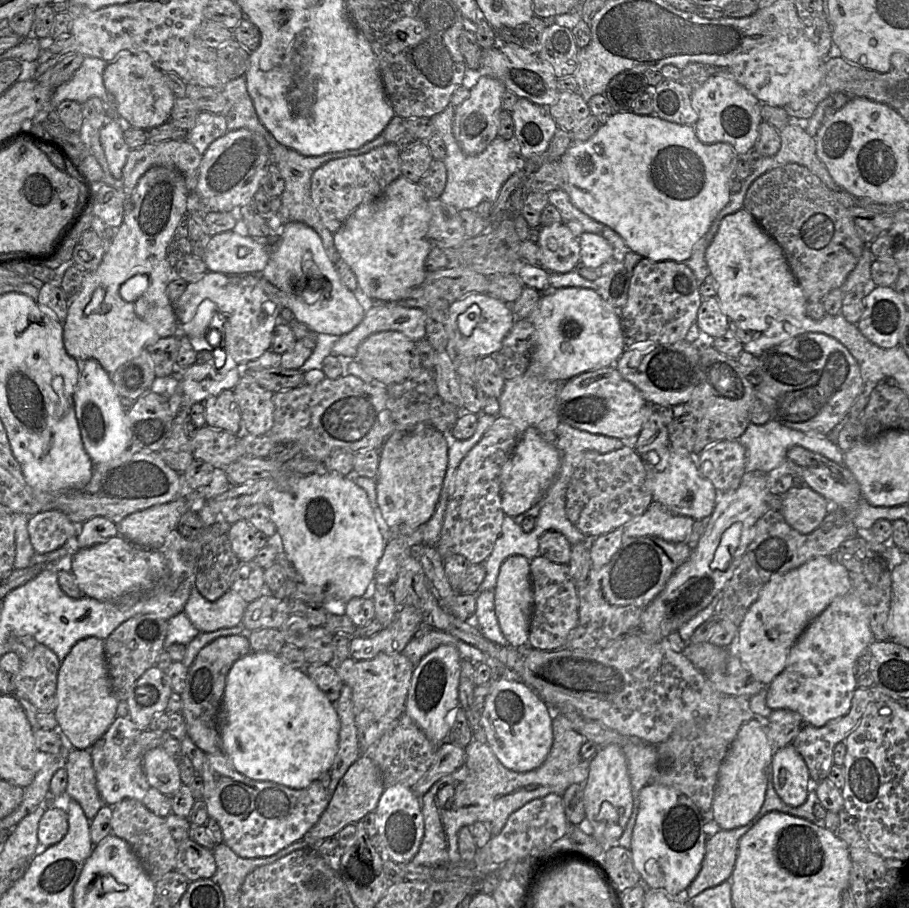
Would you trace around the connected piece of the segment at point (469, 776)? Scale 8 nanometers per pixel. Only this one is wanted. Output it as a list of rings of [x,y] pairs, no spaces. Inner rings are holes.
[[[552,710],[553,744],[545,761],[538,768],[528,772],[516,772],[506,768],[492,752],[486,742],[473,740],[465,747],[465,761],[454,772],[440,778],[429,791],[420,797],[424,819],[424,836],[420,848],[411,860],[416,865],[454,865],[460,862],[458,832],[463,826],[475,822],[491,822],[502,831],[508,817],[527,802],[550,793],[562,795],[574,783],[584,784],[589,775],[590,760],[583,760],[580,748],[586,738],[573,729],[571,723]]]

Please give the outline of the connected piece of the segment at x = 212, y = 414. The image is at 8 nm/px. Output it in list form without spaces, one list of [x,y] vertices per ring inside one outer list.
[[[226,389],[208,397],[205,406],[206,425],[220,428],[232,434],[241,434],[241,417],[233,390]]]

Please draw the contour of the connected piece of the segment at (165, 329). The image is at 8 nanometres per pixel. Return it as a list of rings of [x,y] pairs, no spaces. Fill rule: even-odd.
[[[154,166],[141,176],[132,193],[126,196],[123,221],[116,229],[101,263],[96,270],[88,271],[80,291],[69,301],[67,317],[63,323],[63,342],[70,356],[82,361],[95,359],[112,374],[159,339],[168,336],[180,338],[184,335],[183,325],[177,320],[173,303],[167,296],[168,283],[173,279],[173,271],[168,262],[168,245],[177,234],[178,226],[185,223],[190,209],[191,194],[179,170],[172,166]],[[136,274],[146,274],[149,279],[148,288],[143,294],[148,307],[144,317],[138,317],[134,303],[125,301],[120,294],[122,284]]]

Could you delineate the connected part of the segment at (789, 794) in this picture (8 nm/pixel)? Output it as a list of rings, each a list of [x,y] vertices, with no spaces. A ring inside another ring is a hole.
[[[792,743],[774,750],[770,768],[779,798],[791,807],[804,804],[812,791],[812,781],[805,761]]]

